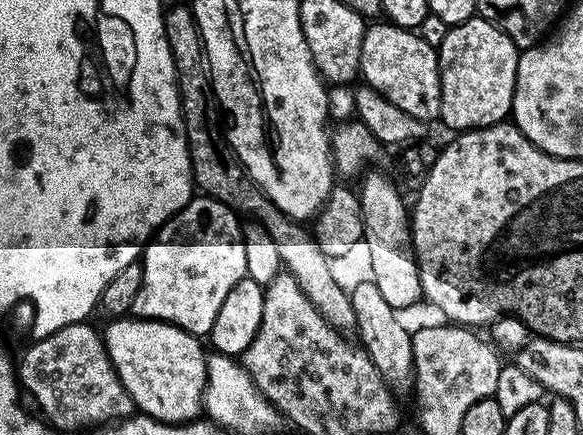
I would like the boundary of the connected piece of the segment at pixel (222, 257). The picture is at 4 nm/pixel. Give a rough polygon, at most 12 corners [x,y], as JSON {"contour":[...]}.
{"contour":[[193,195],[142,253],[131,315],[207,337],[247,275],[241,217]]}

